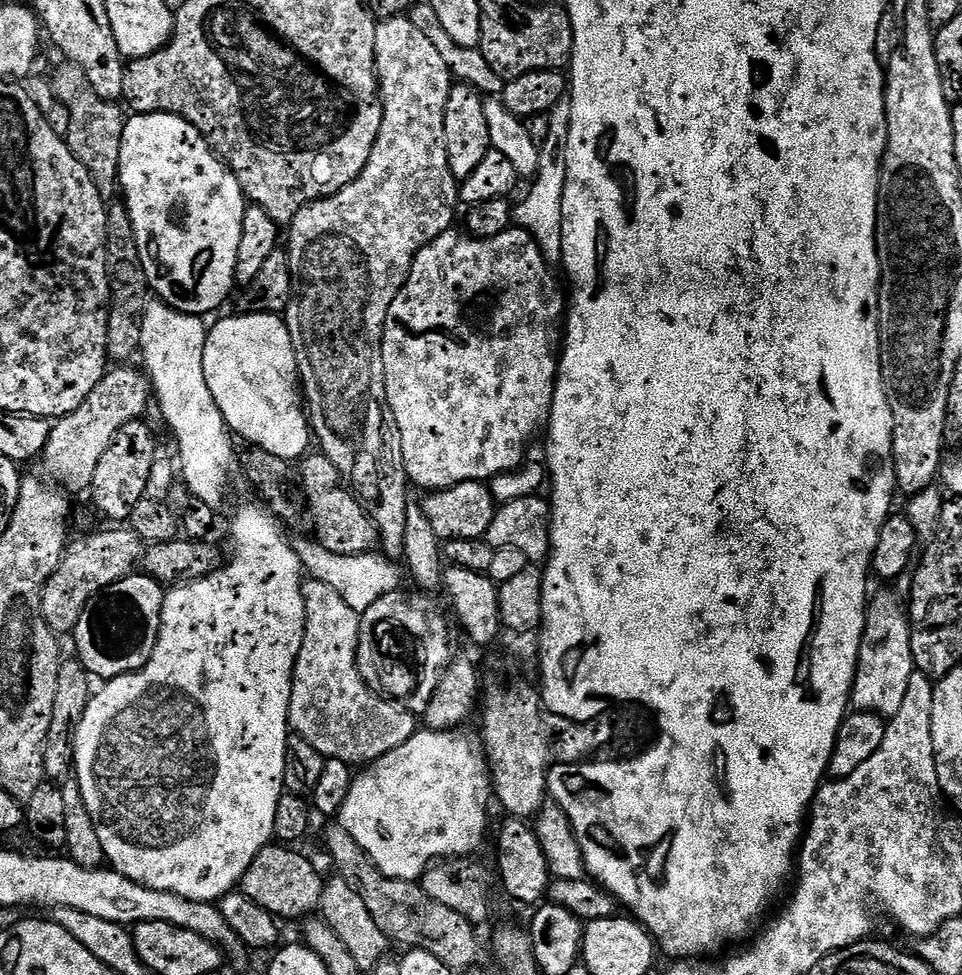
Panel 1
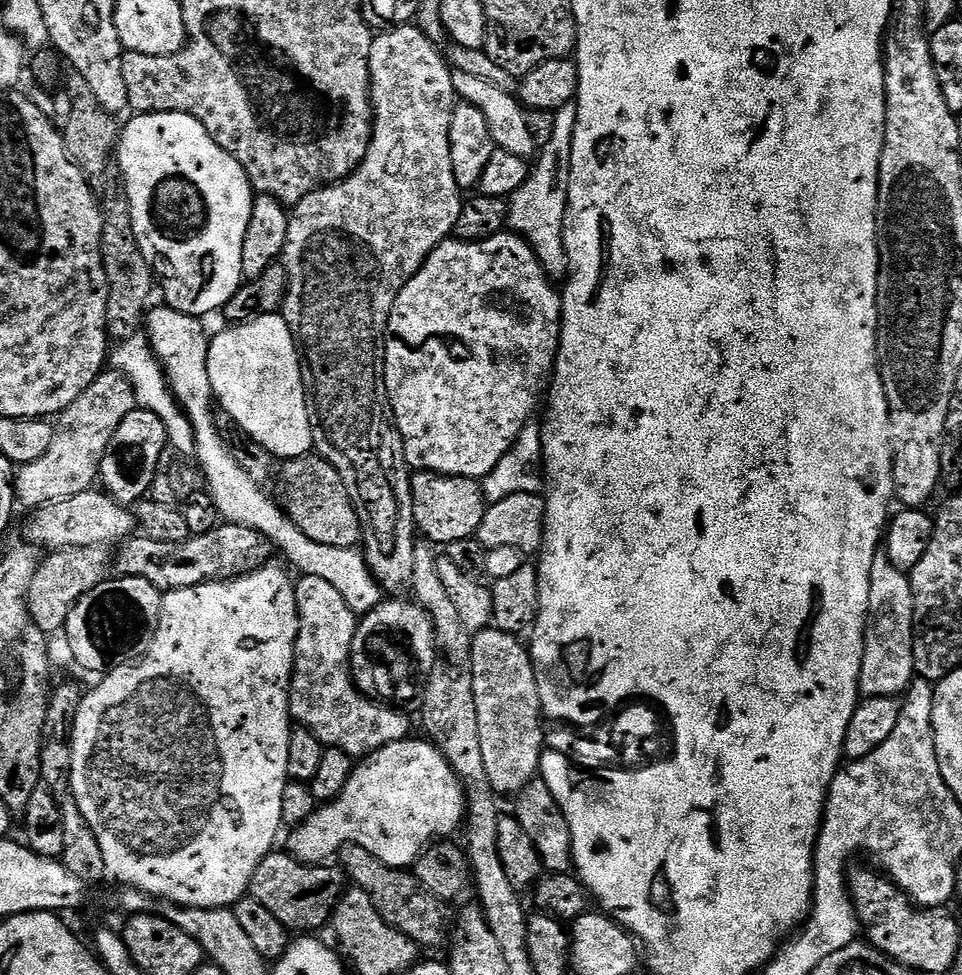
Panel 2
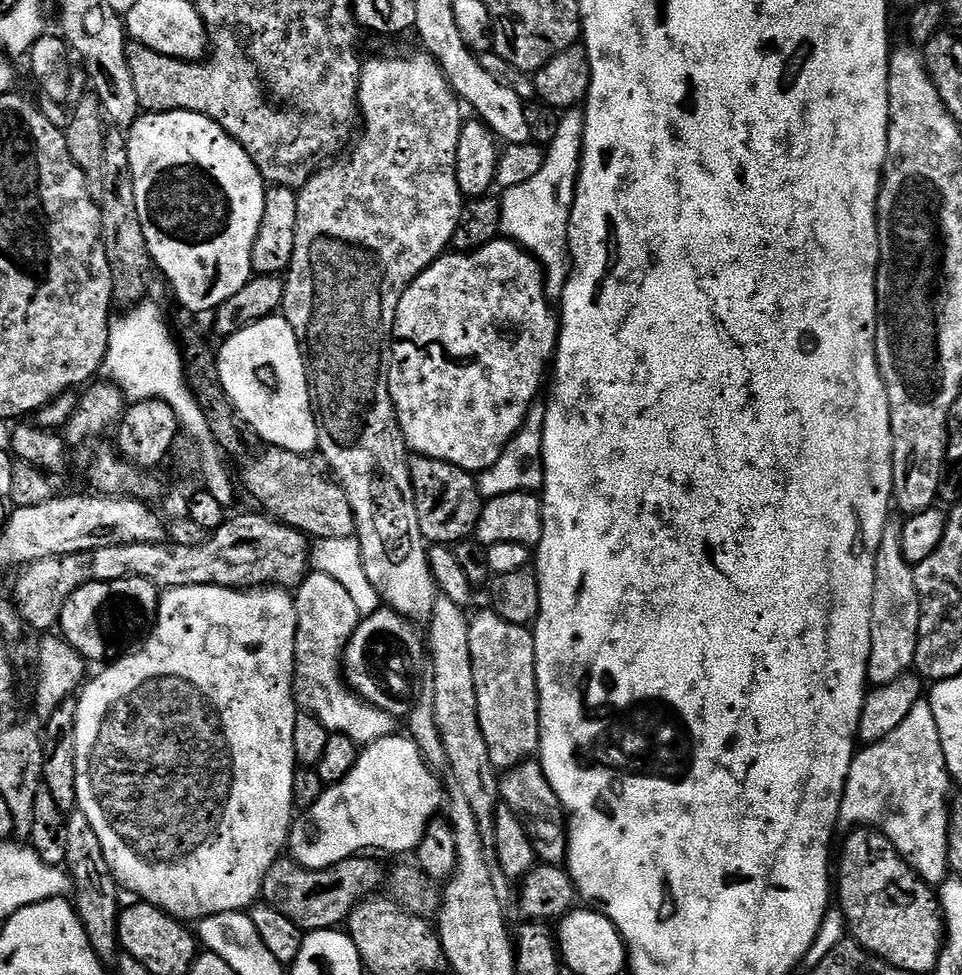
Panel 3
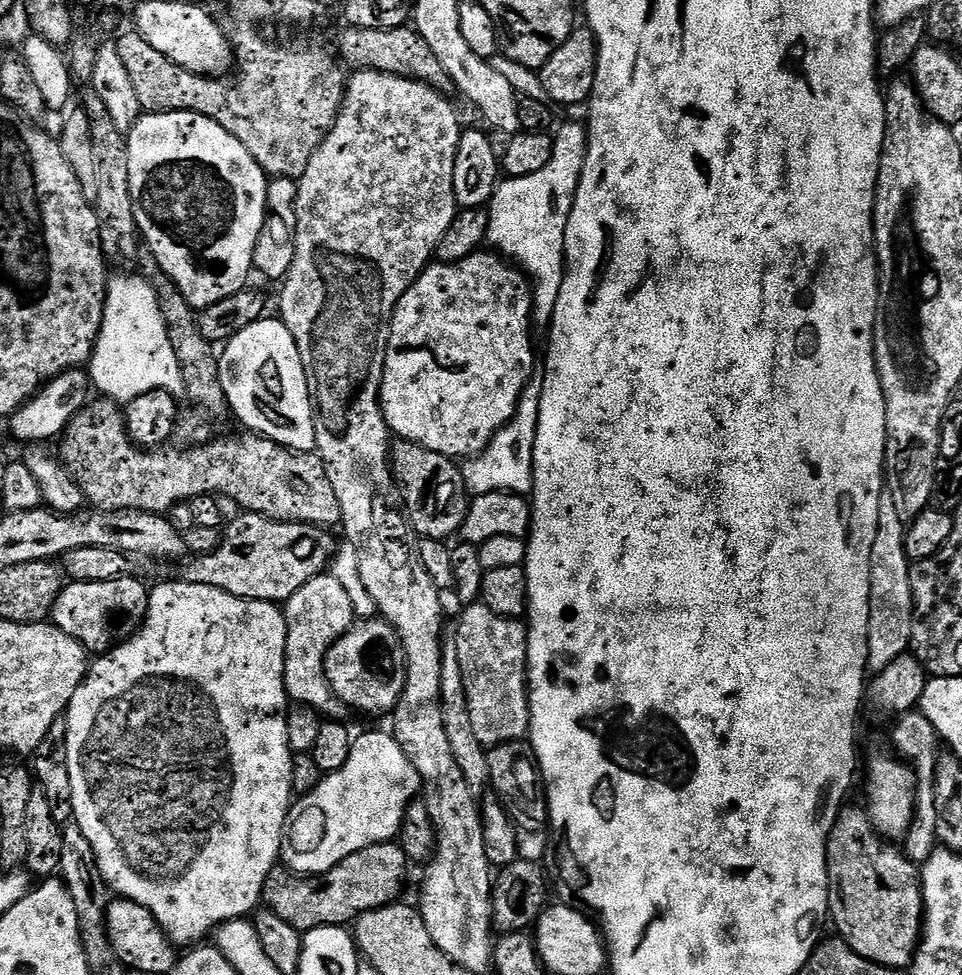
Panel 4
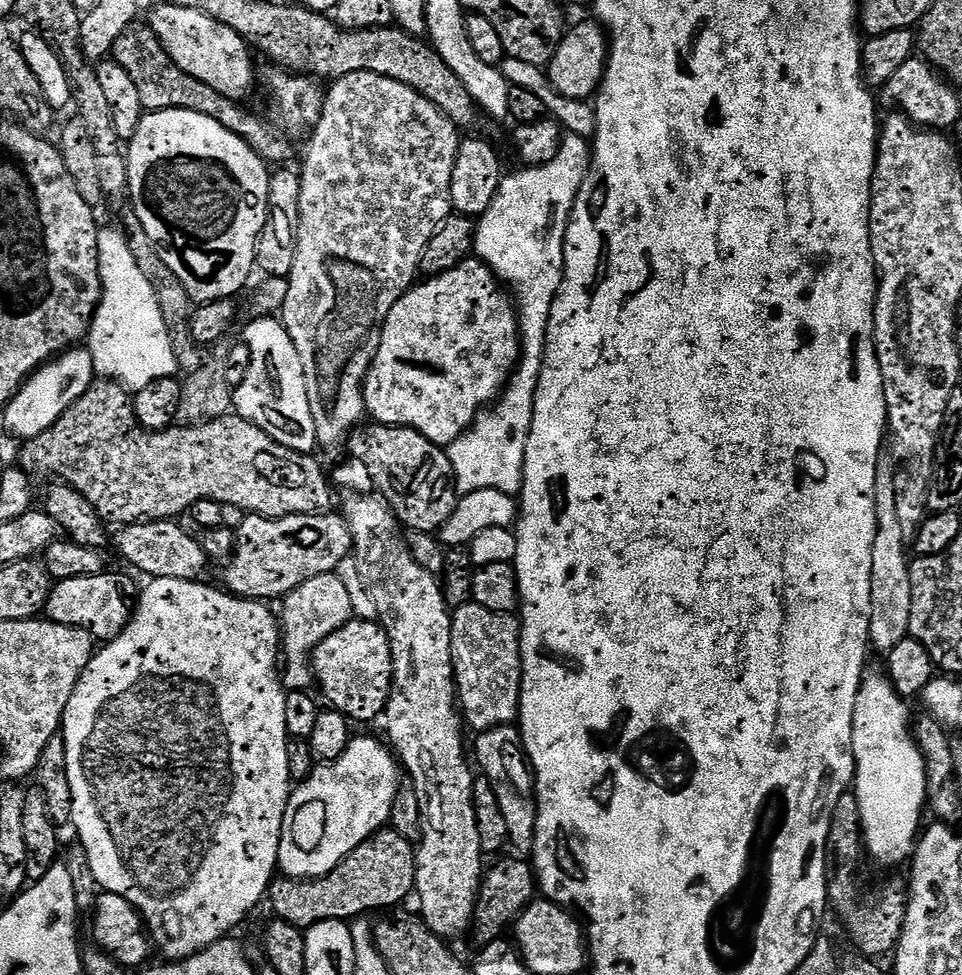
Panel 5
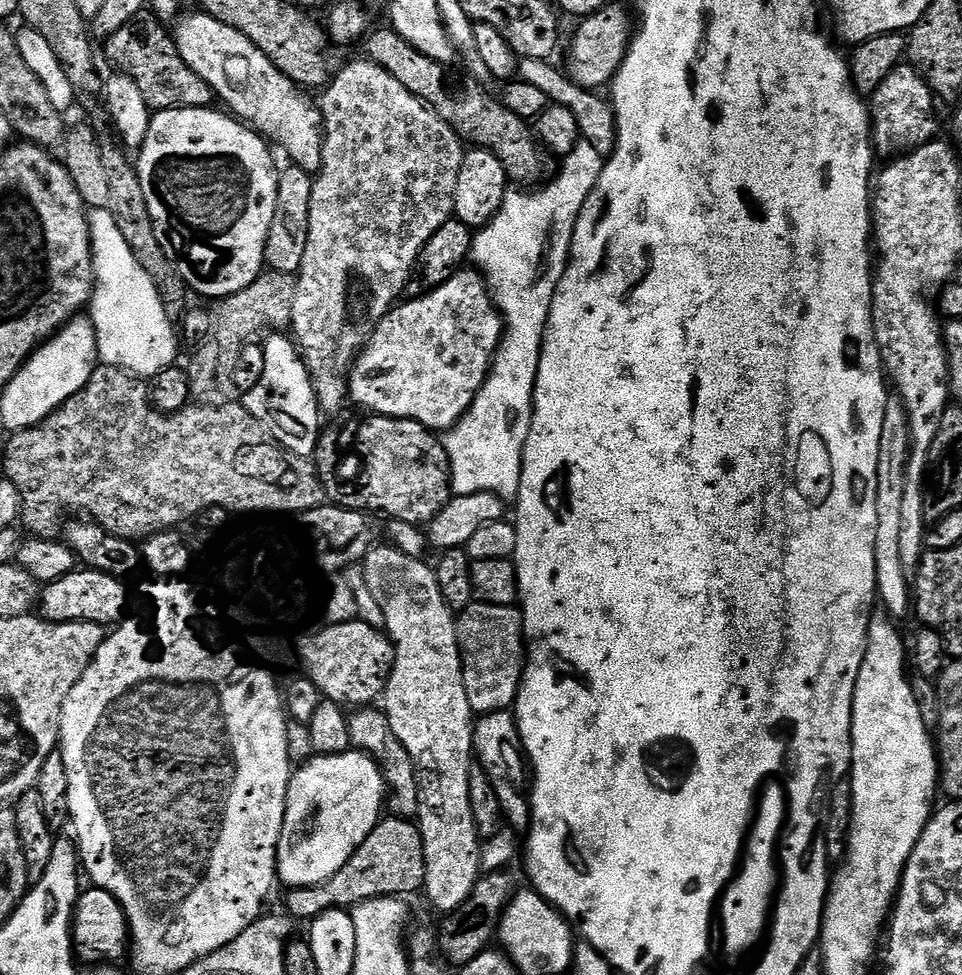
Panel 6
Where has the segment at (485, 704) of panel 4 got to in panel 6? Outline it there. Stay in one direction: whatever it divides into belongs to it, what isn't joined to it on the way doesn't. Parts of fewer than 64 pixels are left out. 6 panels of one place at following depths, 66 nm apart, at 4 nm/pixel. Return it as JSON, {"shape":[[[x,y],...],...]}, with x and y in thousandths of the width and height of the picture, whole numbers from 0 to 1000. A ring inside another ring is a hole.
{"shape":[[[492,616],[491,621],[475,631],[474,653],[481,679],[481,704],[492,731],[500,734],[531,727],[541,708],[547,680],[544,627],[534,622],[509,622],[507,618]]]}

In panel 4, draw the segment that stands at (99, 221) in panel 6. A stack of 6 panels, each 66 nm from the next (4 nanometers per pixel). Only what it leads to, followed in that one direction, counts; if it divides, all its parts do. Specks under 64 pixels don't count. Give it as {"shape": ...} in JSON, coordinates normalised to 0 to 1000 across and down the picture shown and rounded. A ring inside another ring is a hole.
{"shape":[[[147,282],[121,283],[112,289],[106,334],[91,372],[93,391],[107,407],[132,414],[156,400],[173,400],[179,407],[194,407],[192,389],[177,354],[162,298]]]}

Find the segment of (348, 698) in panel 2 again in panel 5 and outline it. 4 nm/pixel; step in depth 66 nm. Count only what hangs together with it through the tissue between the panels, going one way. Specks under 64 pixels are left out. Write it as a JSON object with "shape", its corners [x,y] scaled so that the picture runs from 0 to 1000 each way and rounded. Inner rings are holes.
{"shape":[[[344,587],[343,589],[335,589],[331,593],[322,593],[322,597],[314,597],[314,601],[306,604],[300,611],[294,612],[294,619],[295,625],[290,625],[289,628],[289,639],[293,653],[293,673],[297,678],[293,685],[293,701],[299,710],[318,710],[326,702],[322,676],[325,667],[336,656],[343,654],[343,650],[347,650],[352,644],[358,643],[363,636],[367,635],[368,629],[364,617],[364,609],[360,606],[360,597],[356,597],[352,589]]]}

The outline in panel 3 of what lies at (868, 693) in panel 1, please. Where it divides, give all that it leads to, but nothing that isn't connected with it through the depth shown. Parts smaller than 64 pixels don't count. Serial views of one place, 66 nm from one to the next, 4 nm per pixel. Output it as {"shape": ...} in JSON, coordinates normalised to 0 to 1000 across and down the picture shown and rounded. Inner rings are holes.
{"shape":[[[924,532],[913,560],[909,581],[909,617],[904,646],[904,675],[902,676],[903,703],[920,702],[941,692],[952,680],[956,618],[950,601],[950,583],[938,572],[937,534]]]}

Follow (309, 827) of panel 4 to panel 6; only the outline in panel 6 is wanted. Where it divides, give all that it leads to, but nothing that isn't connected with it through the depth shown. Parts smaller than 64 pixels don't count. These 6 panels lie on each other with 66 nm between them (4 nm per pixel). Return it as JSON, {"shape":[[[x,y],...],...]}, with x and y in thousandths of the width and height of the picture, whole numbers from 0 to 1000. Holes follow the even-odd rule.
{"shape":[[[378,771],[324,776],[311,785],[299,802],[297,835],[287,869],[287,896],[300,912],[339,905],[380,864],[401,829],[401,809],[394,786]]]}

